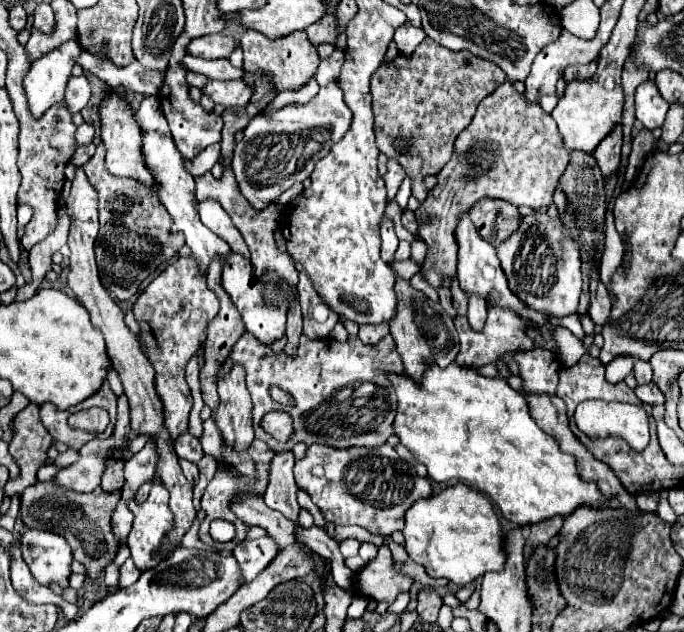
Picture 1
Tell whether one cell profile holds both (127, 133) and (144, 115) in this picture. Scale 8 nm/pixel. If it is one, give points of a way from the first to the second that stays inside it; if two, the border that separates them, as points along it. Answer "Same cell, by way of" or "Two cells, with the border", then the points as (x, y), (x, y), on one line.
Two cells, with the border (133, 112), (132, 117), (134, 117), (136, 125), (140, 128), (140, 153), (142, 154), (144, 165), (149, 169), (155, 184)

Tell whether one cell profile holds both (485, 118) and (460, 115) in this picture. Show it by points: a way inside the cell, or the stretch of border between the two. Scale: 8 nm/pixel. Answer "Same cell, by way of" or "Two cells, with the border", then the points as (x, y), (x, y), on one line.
Two cells, with the border (436, 176), (451, 159), (457, 136), (472, 122), (481, 100), (491, 95), (492, 91), (496, 90), (496, 87), (499, 87), (506, 81)

